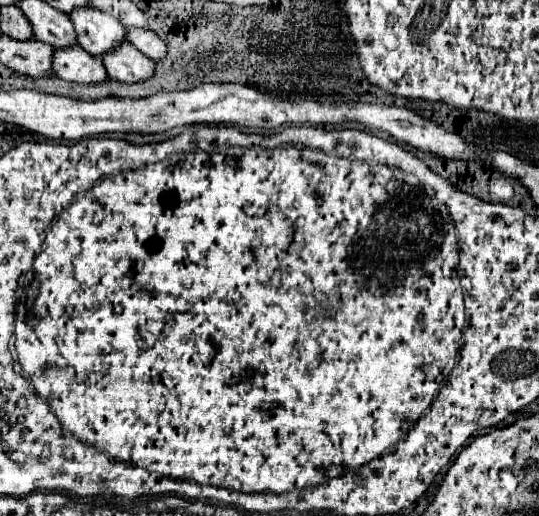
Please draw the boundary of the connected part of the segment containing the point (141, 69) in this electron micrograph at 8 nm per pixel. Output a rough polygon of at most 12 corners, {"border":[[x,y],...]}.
{"border":[[129,41],[107,51],[113,79],[135,83],[153,75],[153,61]]}

